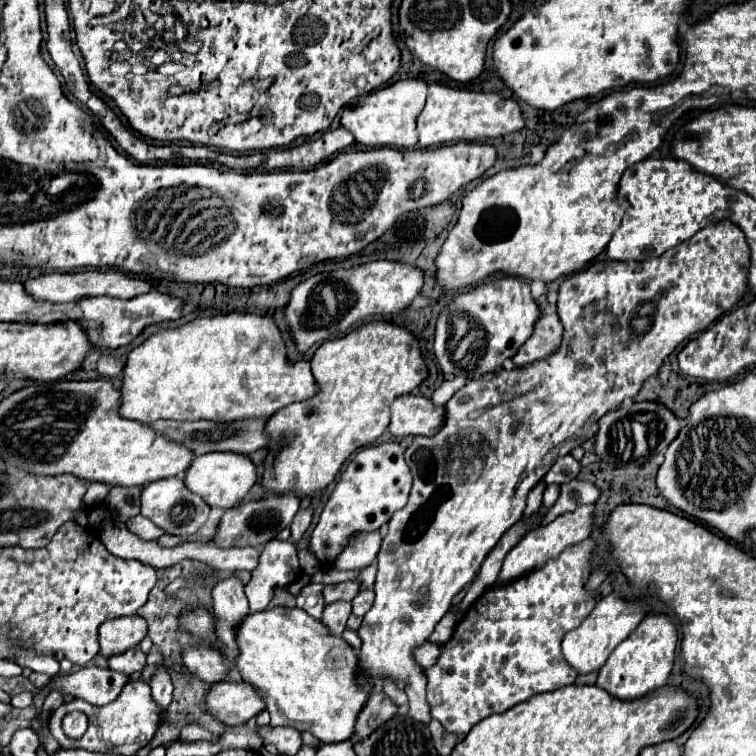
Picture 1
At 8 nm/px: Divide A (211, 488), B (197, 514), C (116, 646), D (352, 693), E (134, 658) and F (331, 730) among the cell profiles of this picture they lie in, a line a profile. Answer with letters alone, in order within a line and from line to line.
A
B
C
D F
E

